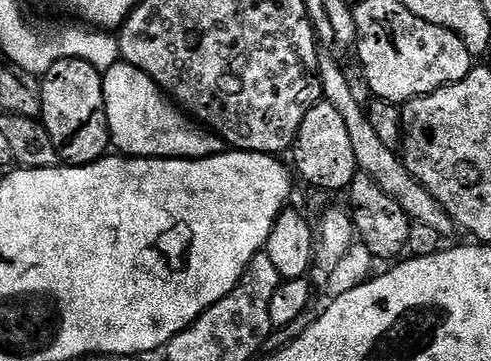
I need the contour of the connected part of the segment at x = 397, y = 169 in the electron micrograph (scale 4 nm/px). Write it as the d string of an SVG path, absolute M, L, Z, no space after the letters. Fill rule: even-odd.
M325 52L319 53L319 55L318 82L322 85L321 97L330 102L332 108L336 108L336 112L340 112L340 117L348 128L348 137L352 144L352 152L356 156L359 171L368 175L372 180L376 180L376 184L380 184L380 189L387 196L392 196L392 200L396 200L396 204L400 204L400 208L404 208L404 212L411 222L424 224L427 228L432 228L437 234L443 236L449 236L452 232L455 233L456 227L454 221L448 216L448 212L424 188L424 184L420 184L410 175L399 151L388 148L388 144L383 144L378 133L372 128L372 124L368 124L368 116L364 107L356 104L355 99L351 97L348 83L345 80L343 63L339 59L331 58Z

